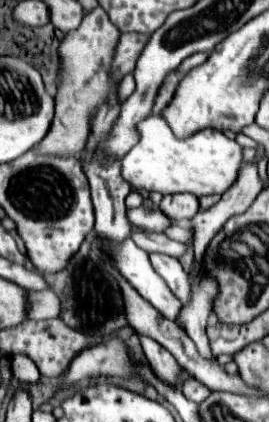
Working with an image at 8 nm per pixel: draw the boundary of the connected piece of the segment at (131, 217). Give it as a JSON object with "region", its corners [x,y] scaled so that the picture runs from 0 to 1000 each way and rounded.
{"region":[[[535,474],[535,483],[520,493],[476,498],[476,526],[491,536],[543,540],[565,550],[602,550],[610,540],[625,540],[639,531],[639,526],[625,526],[625,517],[610,517],[610,507],[595,507],[595,493],[572,488],[558,474]]]}

